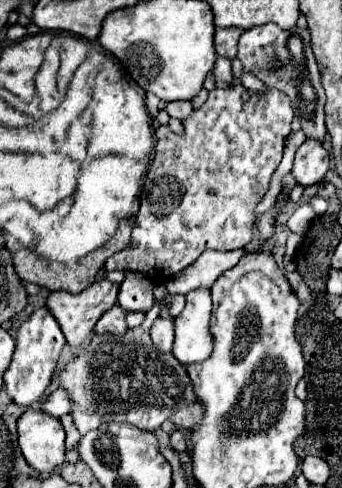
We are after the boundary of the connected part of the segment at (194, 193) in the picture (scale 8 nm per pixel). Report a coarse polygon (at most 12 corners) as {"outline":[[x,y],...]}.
{"outline":[[211,90],[155,130],[131,244],[167,280],[245,248],[295,114]]}

